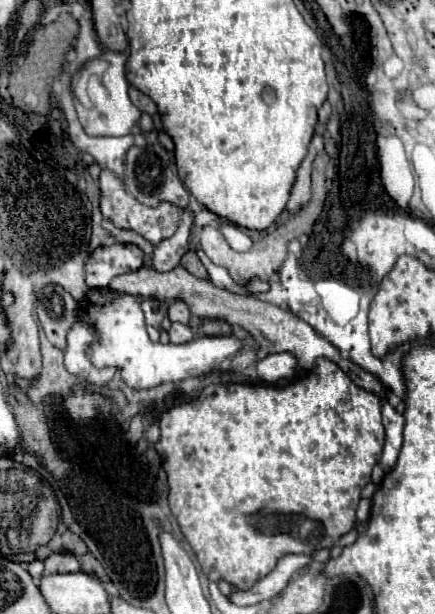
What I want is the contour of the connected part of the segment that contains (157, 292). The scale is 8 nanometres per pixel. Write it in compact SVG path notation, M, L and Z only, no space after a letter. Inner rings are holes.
M143 266L137 272L115 276L111 280L109 288L117 290L117 292L137 294L137 296L151 296L151 298L157 298L157 300L183 300L189 306L189 310L195 316L199 316L199 318L207 318L207 316L209 318L221 318L221 320L227 320L229 324L243 326L259 342L257 360L265 358L271 352L289 352L289 354L295 356L297 366L301 370L303 368L311 370L311 368L315 368L317 358L325 358L327 356L329 360L339 364L357 386L361 386L365 390L371 390L377 396L385 394L383 384L371 372L365 372L363 368L359 368L357 364L353 364L349 360L343 360L343 356L339 354L339 350L333 344L329 344L323 336L319 336L315 330L311 330L311 326L307 322L303 322L301 318L297 318L295 314L291 314L287 310L281 310L279 306L261 302L255 296L239 296L239 294L231 294L227 290L221 290L221 288L213 286L209 280L195 278L183 266L177 266L177 268L173 268L171 272L165 272L165 274L155 272L149 266Z

